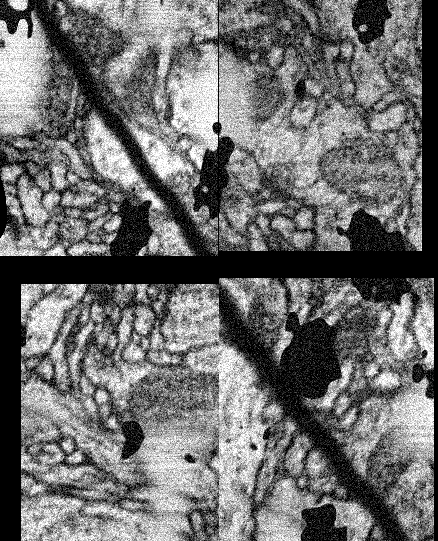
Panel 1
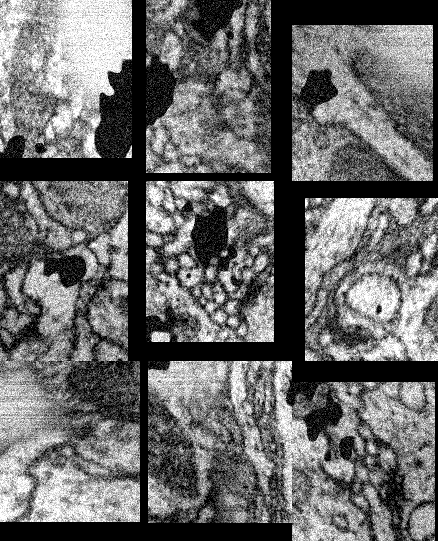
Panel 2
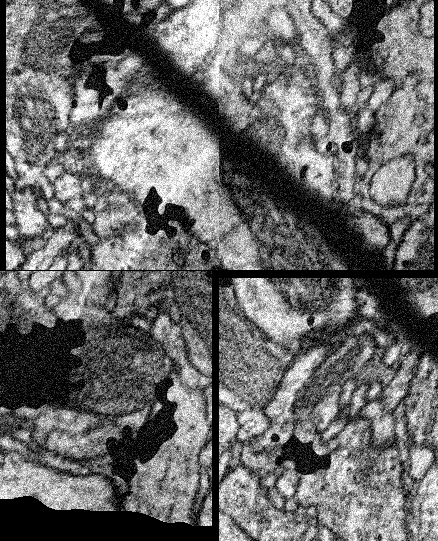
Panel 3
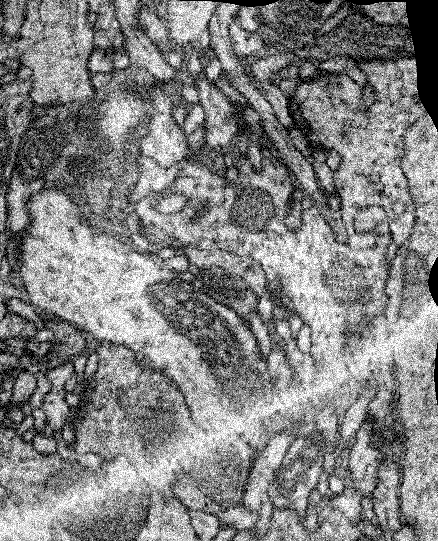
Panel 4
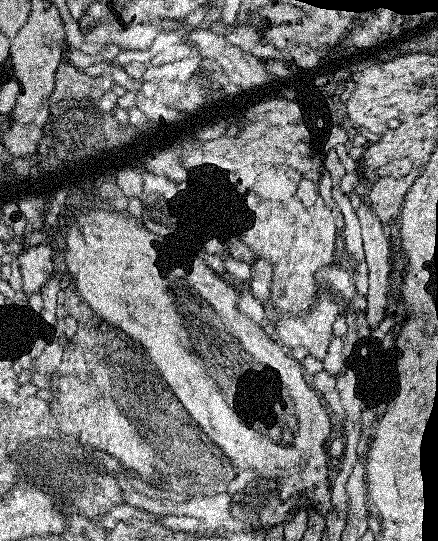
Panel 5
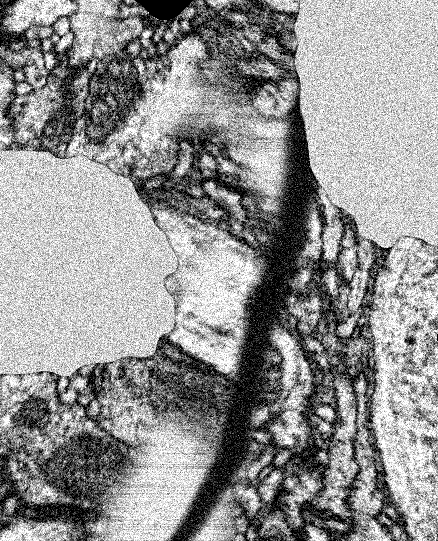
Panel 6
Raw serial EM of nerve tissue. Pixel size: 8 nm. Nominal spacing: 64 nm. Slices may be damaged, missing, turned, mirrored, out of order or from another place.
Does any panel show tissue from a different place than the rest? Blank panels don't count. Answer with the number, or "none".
none

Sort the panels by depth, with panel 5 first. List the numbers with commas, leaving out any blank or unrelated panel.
5, 6, 2, 3, 4, 1

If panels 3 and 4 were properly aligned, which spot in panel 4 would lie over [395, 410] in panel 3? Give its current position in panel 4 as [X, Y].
[360, 508]

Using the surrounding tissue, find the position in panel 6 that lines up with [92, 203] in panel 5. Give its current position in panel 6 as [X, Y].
[160, 213]

